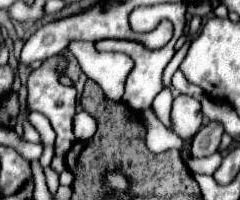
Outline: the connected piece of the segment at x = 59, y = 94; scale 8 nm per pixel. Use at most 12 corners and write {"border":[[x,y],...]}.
{"border":[[63,57],[29,75],[29,111],[48,117],[55,154],[73,145],[75,87],[59,83]]}

